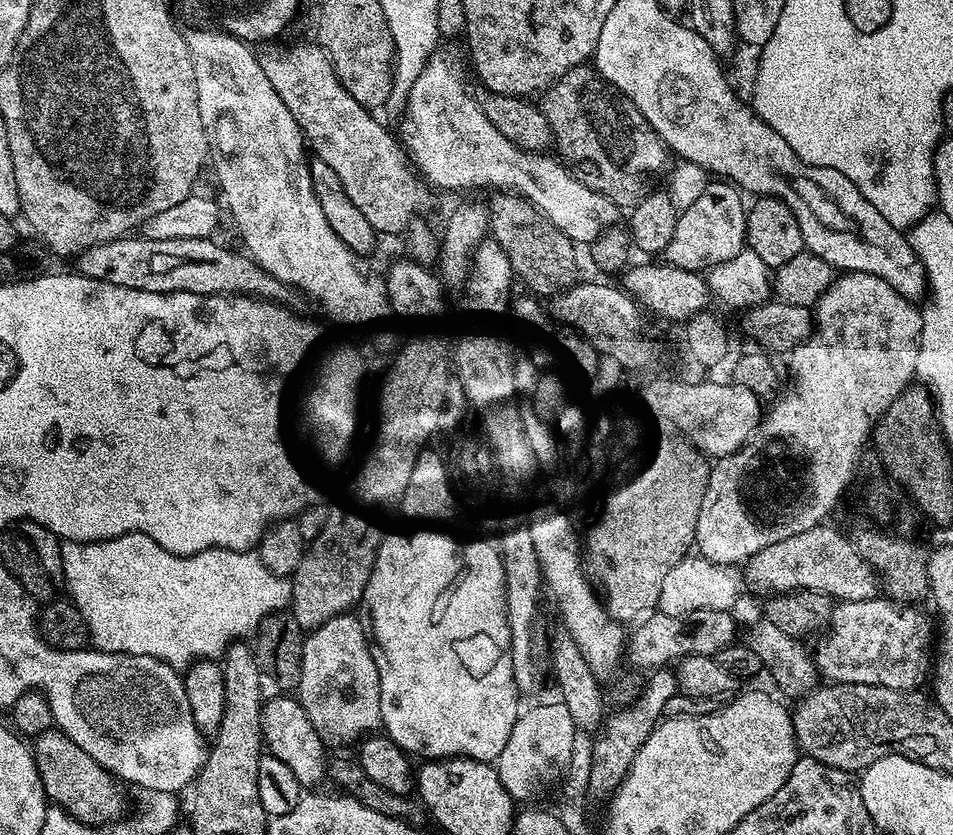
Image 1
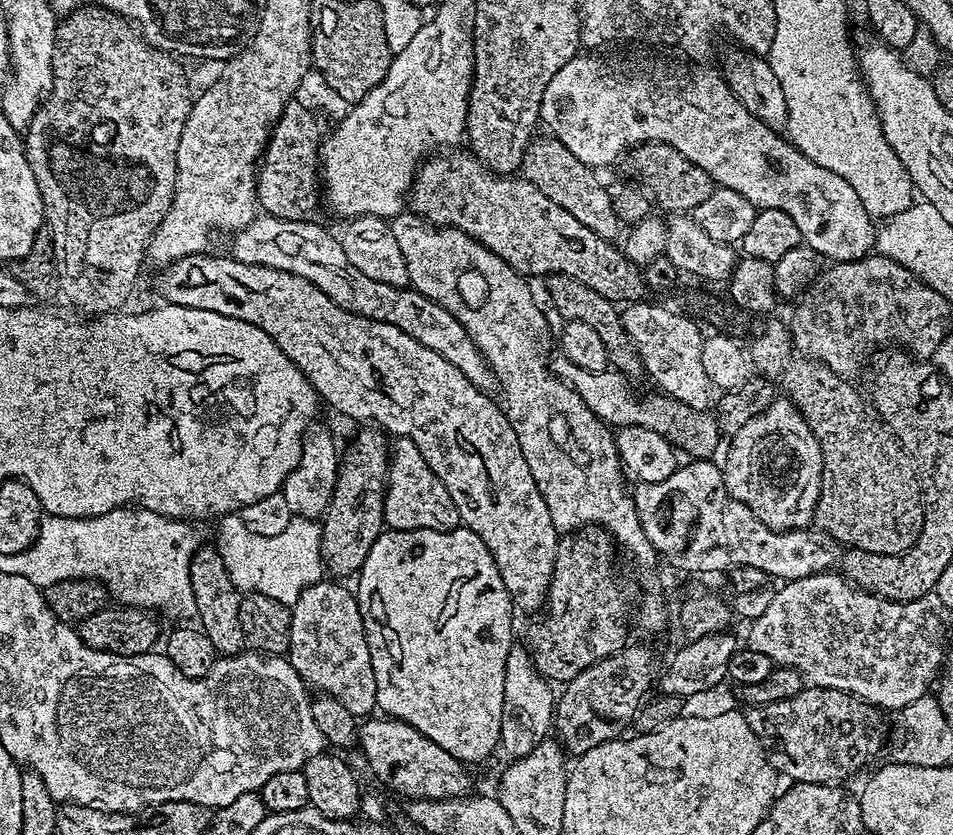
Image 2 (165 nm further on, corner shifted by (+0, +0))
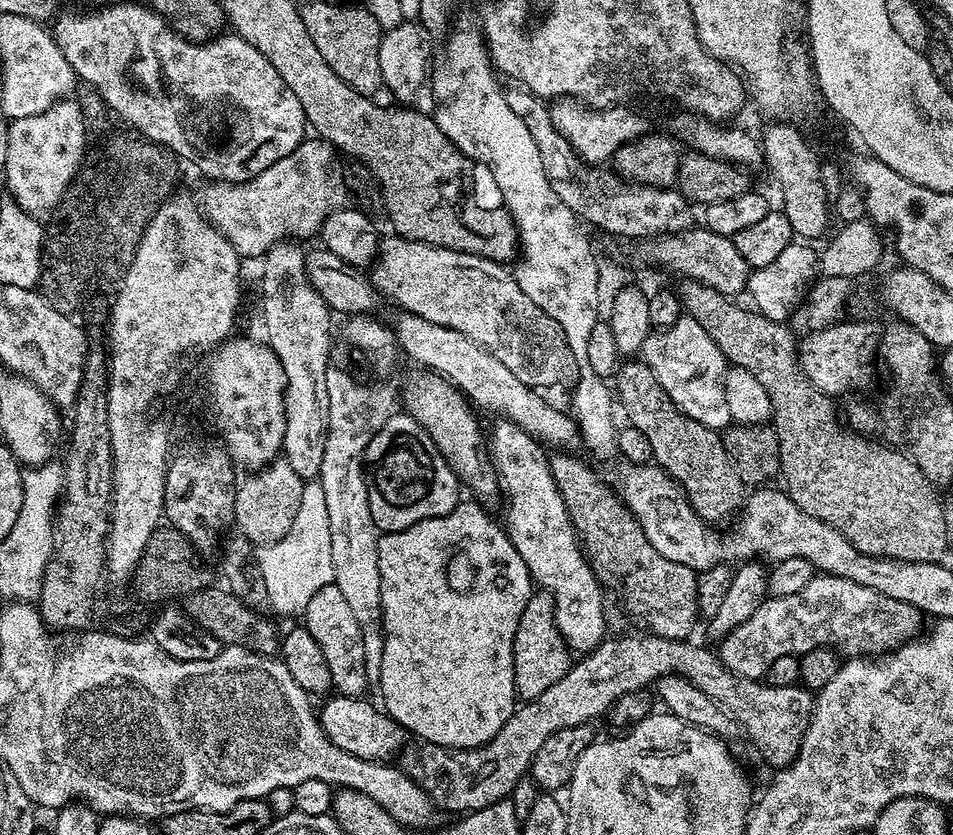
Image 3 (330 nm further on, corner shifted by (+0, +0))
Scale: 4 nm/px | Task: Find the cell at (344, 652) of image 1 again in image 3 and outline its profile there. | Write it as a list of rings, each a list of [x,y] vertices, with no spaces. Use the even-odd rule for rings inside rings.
[[[336,583],[322,586],[322,590],[310,598],[302,614],[302,624],[314,636],[314,642],[318,642],[326,658],[326,666],[330,666],[333,689],[341,696],[363,697],[370,685],[366,674],[366,654],[362,654],[362,630],[358,630],[358,621]]]

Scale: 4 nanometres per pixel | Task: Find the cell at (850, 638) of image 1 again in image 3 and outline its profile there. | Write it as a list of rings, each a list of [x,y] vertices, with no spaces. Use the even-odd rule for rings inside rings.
[[[816,574],[796,594],[765,599],[764,603],[758,606],[758,610],[754,610],[754,614],[750,614],[750,618],[742,622],[742,626],[738,626],[719,641],[718,659],[731,672],[742,678],[763,681],[774,658],[801,657],[815,648],[834,646],[837,653],[848,658],[871,658],[891,652],[893,648],[899,648],[901,644],[906,644],[921,635],[920,620],[922,620],[922,613],[917,608],[906,602],[898,602],[894,598],[886,598],[886,594],[878,594],[878,590],[870,590],[870,586],[850,582],[841,576]]]

